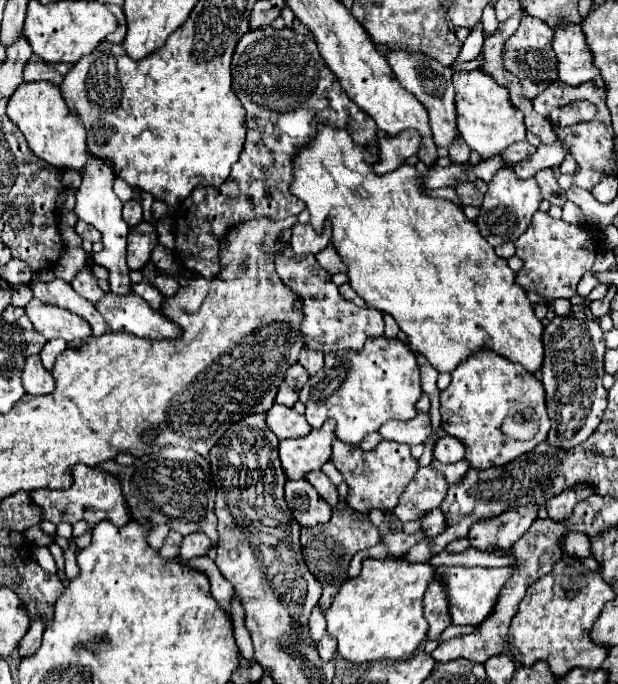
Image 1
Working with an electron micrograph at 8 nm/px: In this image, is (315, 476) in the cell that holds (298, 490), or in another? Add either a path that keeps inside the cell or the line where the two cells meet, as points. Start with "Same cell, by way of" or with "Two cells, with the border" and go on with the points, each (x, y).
Two cells, with the border (305, 479), (332, 508)

